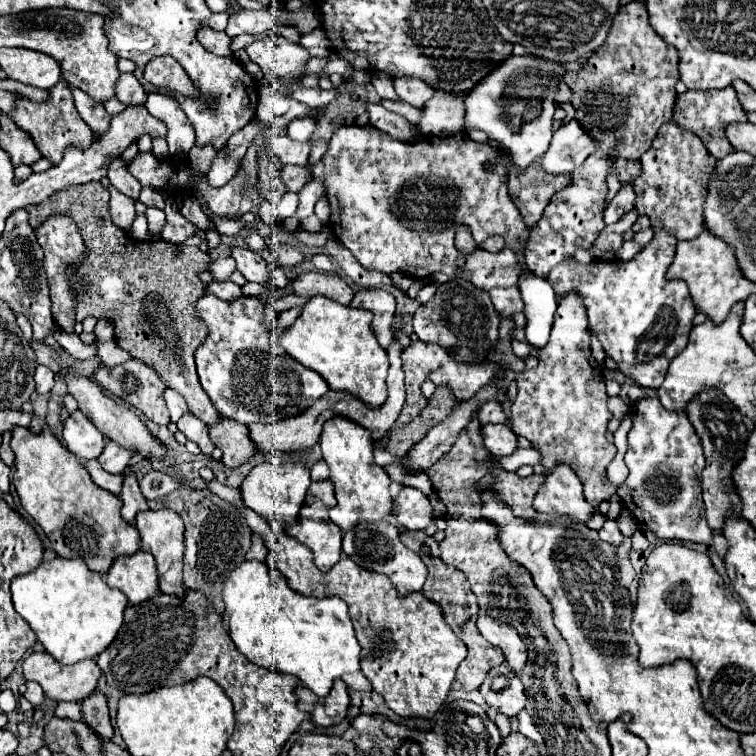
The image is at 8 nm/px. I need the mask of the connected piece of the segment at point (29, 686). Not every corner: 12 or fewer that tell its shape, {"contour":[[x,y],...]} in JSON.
{"contour":[[26,682],[26,700],[38,708],[44,700],[44,690],[38,682]]}

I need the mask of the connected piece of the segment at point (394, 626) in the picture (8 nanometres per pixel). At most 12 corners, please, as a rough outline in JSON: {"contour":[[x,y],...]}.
{"contour":[[238,506],[294,592],[340,596],[362,674],[400,718],[430,720],[466,644],[422,592],[346,556],[324,574],[310,550]]}

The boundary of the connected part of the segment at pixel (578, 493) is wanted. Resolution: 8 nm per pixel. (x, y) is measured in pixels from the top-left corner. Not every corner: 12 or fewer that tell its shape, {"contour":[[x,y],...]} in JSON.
{"contour":[[566,466],[546,474],[534,510],[582,524],[594,514]]}

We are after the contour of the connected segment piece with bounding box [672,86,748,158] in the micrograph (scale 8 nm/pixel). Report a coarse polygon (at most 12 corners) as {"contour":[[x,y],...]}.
{"contour":[[732,86],[678,94],[672,118],[714,158],[726,124],[748,120]]}

